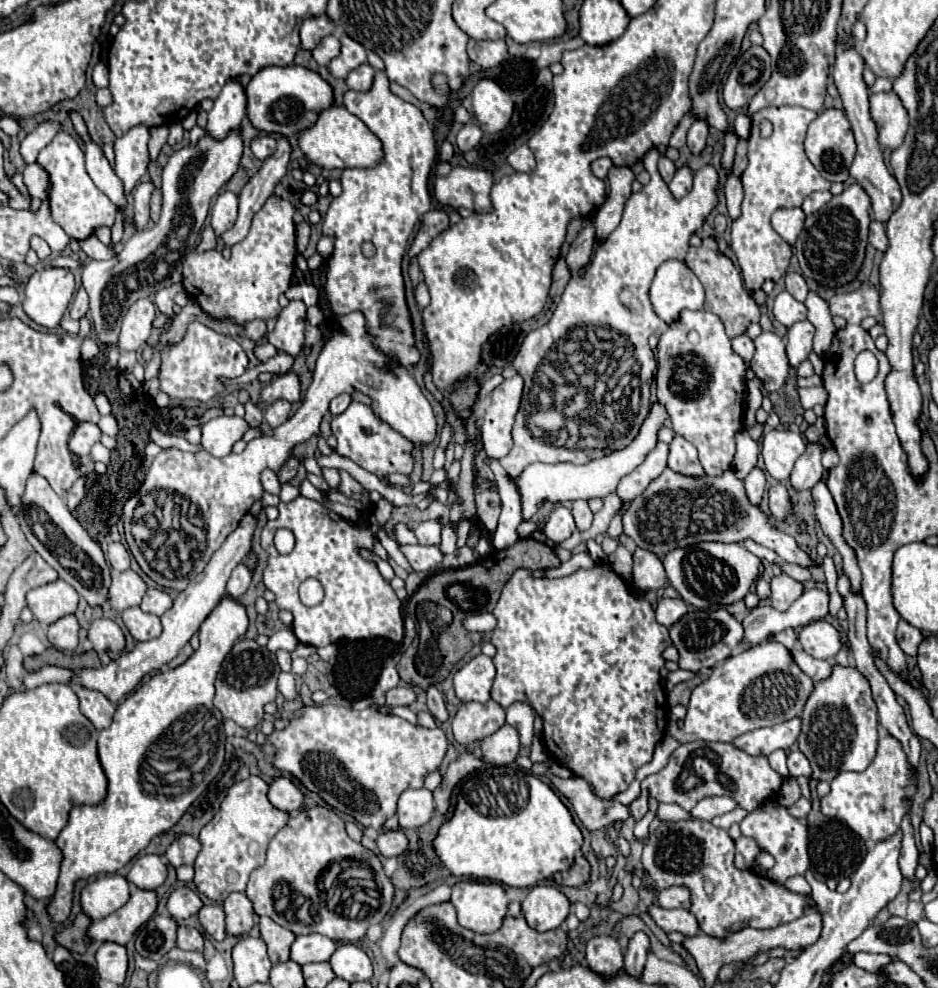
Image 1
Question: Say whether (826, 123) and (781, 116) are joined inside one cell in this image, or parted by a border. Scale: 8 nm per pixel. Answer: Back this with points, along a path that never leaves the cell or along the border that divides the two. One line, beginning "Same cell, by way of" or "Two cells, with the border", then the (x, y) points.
Two cells, with the border (818, 113), (817, 119), (814, 119), (808, 127), (804, 149), (810, 163), (818, 169), (824, 179), (831, 182)

